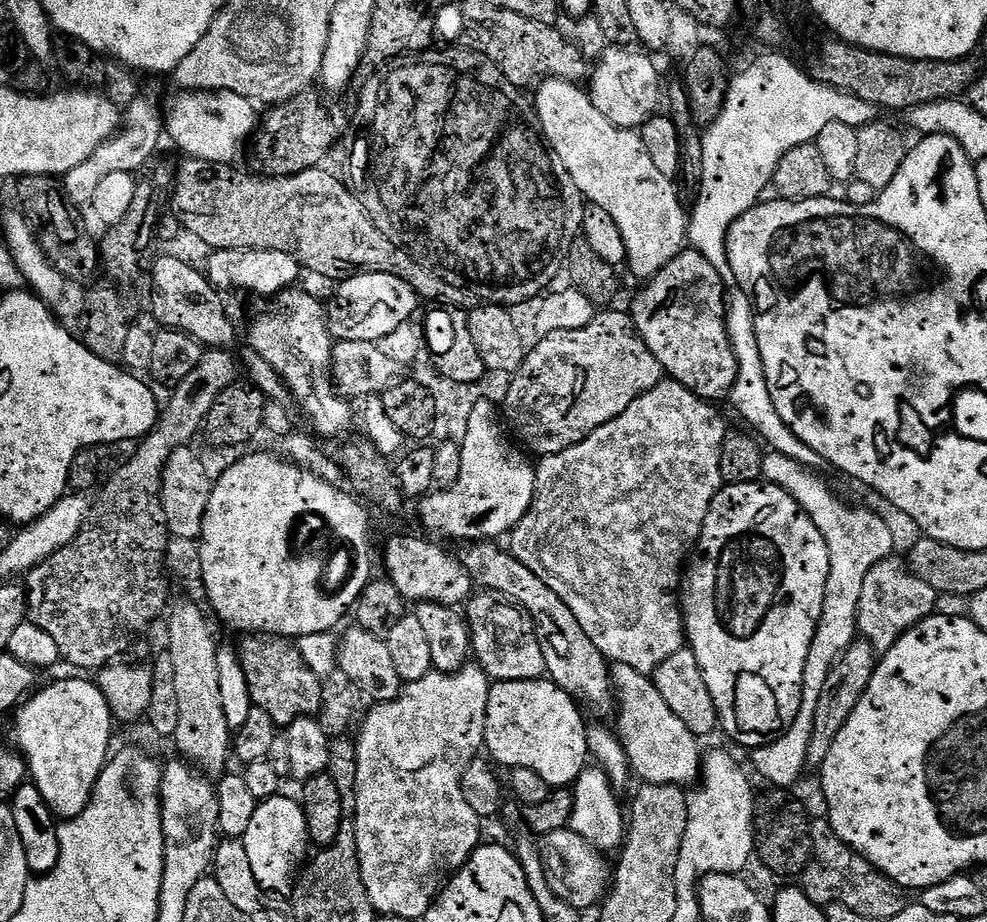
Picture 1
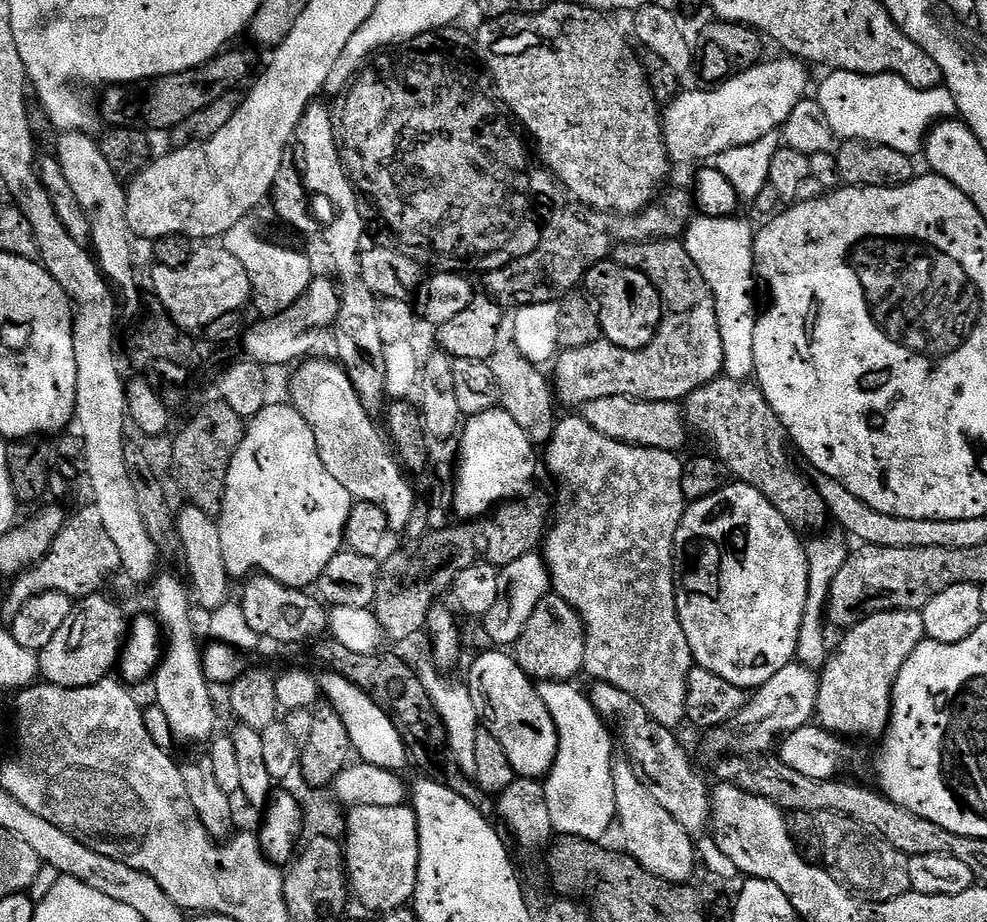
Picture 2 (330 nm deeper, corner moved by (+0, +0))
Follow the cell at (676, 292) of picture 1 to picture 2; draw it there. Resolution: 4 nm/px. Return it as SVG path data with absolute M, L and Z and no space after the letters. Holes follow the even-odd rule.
M613 262L595 264L590 280L600 287L600 331L603 339L623 348L645 348L656 337L660 320L666 311L660 305L660 292L652 280L636 268L619 268Z

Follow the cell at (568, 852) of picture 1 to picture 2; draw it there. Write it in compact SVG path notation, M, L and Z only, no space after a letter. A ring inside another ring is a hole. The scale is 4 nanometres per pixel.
M793 662L782 666L782 670L778 670L778 674L770 678L770 682L766 682L749 695L744 708L738 710L734 718L707 733L709 750L720 752L716 754L749 758L760 758L771 753L768 751L771 748L773 751L781 738L789 736L799 728L807 728L813 723L819 689L819 675L805 664Z

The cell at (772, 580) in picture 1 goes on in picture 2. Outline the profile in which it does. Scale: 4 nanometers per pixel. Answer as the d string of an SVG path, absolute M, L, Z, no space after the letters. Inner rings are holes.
M739 482L725 483L723 488L719 488L714 494L710 494L701 500L693 500L685 507L684 517L678 526L676 535L676 562L678 565L678 583L676 586L676 605L678 606L678 618L682 622L682 630L690 642L693 661L699 667L710 670L718 674L718 678L726 678L734 686L745 690L755 690L760 688L782 666L793 663L796 660L796 647L800 631L804 625L804 615L808 605L808 548L799 540L797 529L782 518L782 514L768 501L754 486L741 484Z

